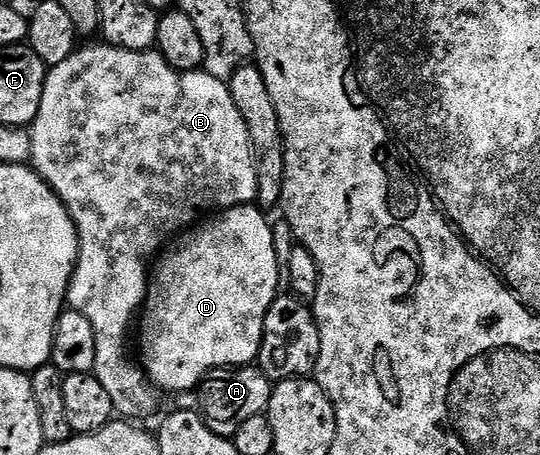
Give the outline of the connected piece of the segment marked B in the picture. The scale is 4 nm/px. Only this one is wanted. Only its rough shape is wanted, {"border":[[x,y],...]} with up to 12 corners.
{"border":[[156,49],[47,70],[29,162],[78,230],[66,301],[130,421],[152,260],[253,204],[225,82]]}

